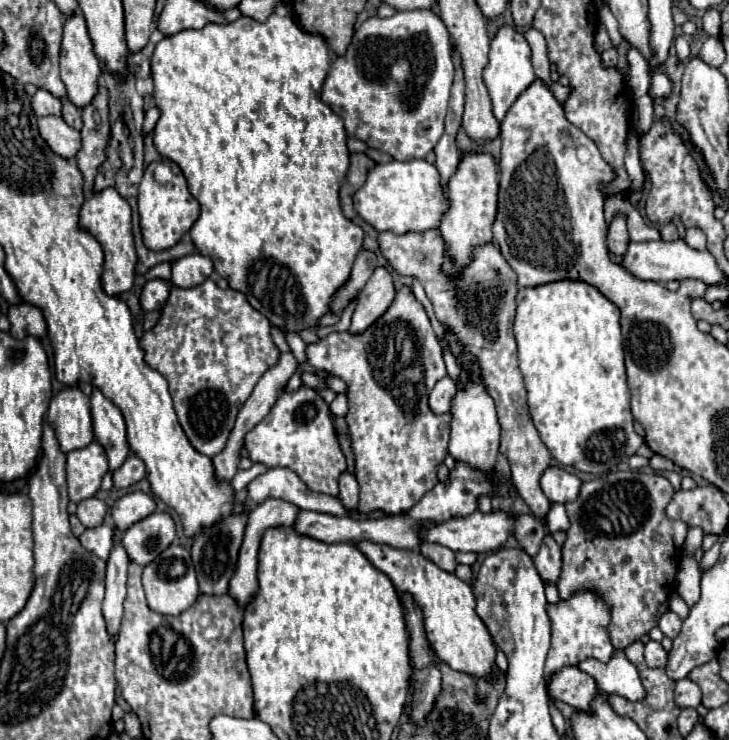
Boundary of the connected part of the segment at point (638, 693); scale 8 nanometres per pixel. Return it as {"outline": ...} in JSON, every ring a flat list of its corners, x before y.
{"outline":[[614,649,608,663,586,659,578,663,578,667,596,679,602,693,614,693,628,701,642,701,646,697,646,689,642,685,638,669,626,659,622,649]]}

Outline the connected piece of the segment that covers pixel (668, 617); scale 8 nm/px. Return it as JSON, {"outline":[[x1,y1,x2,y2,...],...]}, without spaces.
{"outline":[[668,611,668,613,664,613,664,615,660,617,658,627,662,629,662,633,664,633,666,637,674,639,674,635,678,635,678,631,682,629,682,619,680,619,676,613]]}

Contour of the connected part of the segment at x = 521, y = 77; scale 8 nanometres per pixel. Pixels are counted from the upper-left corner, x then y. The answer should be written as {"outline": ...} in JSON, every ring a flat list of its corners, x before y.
{"outline":[[502,25,494,39,490,41,490,61,484,69,484,83,488,87,488,93,492,97,492,105,494,105,494,117,498,121,504,119,506,111,510,109,510,105,518,99,518,95,536,79,534,75,534,67,530,63,530,47,524,39,524,35,520,35,520,31,512,25]]}

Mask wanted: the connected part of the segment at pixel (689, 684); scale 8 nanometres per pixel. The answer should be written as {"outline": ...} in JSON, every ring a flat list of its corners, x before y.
{"outline":[[692,679,676,681,676,703,678,707,698,707,702,701,702,691]]}

